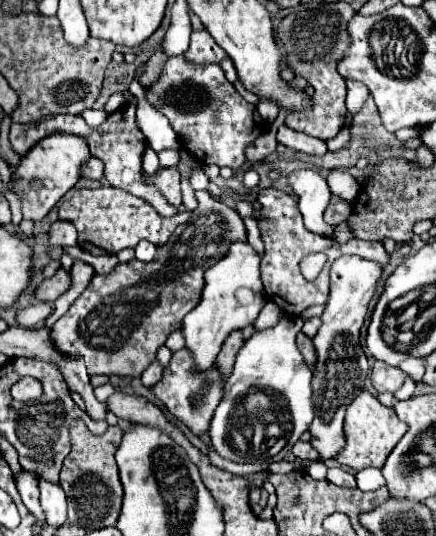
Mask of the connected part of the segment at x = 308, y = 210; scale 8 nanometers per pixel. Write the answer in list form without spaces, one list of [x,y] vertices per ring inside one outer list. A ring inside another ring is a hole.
[[[296,170],[286,176],[288,186],[300,200],[300,212],[304,216],[304,224],[310,232],[330,237],[334,227],[322,220],[328,200],[330,200],[330,188],[326,184],[326,178],[322,178],[314,170]]]

